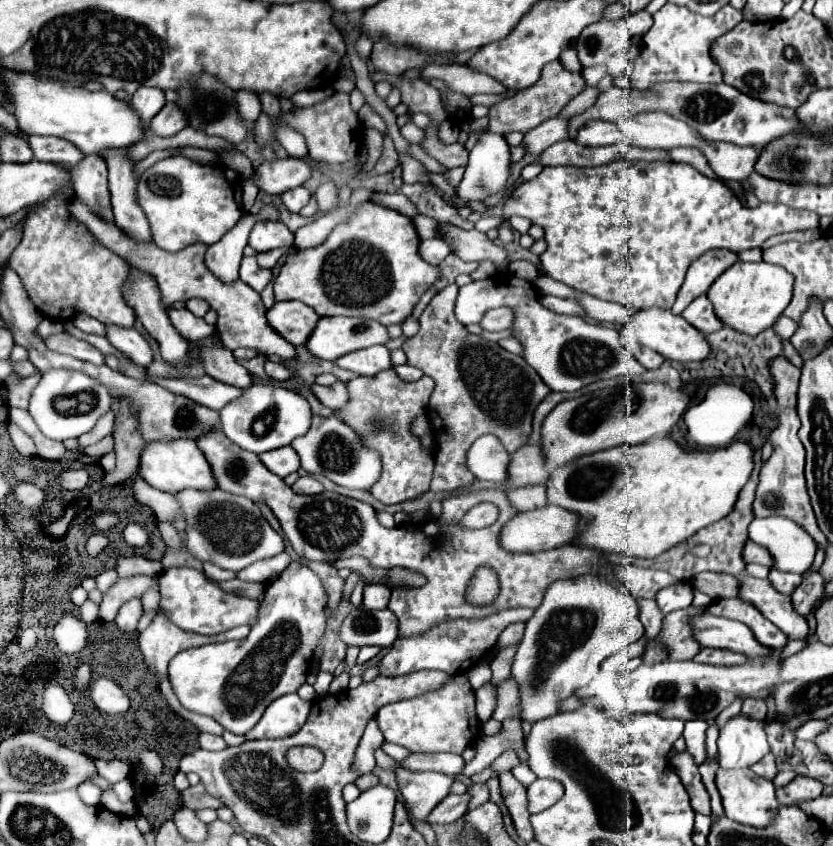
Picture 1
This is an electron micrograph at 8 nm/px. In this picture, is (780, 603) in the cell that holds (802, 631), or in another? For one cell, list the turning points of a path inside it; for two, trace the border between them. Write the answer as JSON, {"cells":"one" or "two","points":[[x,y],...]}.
{"cells":"one","points":[[788,618]]}

